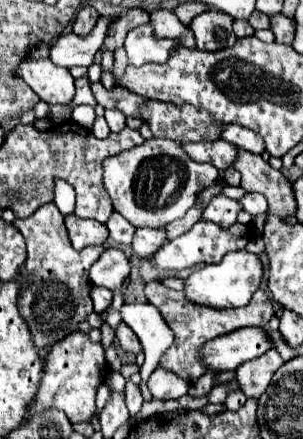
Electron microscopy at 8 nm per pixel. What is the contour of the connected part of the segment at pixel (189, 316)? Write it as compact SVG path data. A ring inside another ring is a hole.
M149 281L147 287L145 287L145 295L147 295L149 303L159 309L159 313L165 319L165 323L171 325L171 331L175 333L175 341L163 353L163 357L159 361L159 367L163 367L167 371L173 371L175 375L179 375L181 379L185 379L189 383L195 383L205 373L205 367L199 361L199 349L207 341L211 341L211 339L215 339L219 335L231 333L235 329L241 329L241 327L261 327L261 329L267 329L269 319L275 313L273 305L269 301L269 295L265 291L261 291L261 289L255 291L255 295L251 297L251 301L245 307L227 309L227 311L215 311L211 307L199 307L195 303L189 303L181 291L167 289L159 281Z

